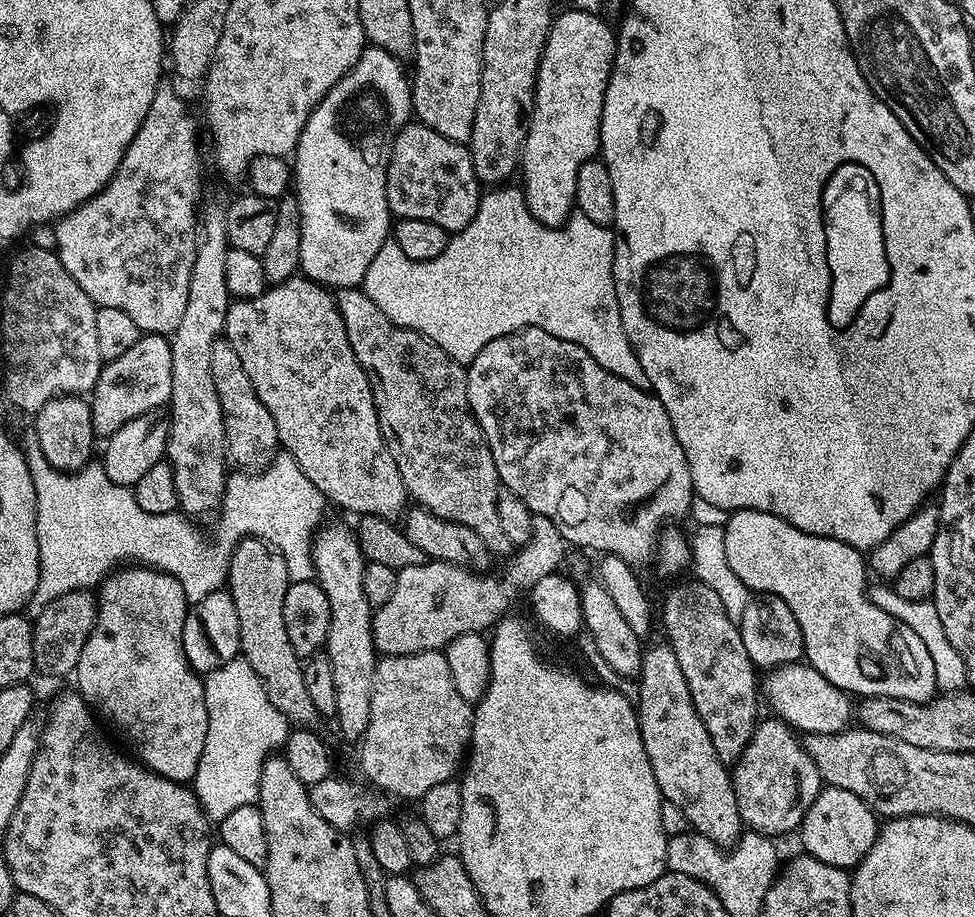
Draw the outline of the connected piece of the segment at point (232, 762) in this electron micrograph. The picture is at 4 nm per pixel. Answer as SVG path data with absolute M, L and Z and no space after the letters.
M243 659L231 660L226 666L203 677L206 694L206 746L194 781L194 791L209 821L219 822L238 806L256 804L262 766L268 757L283 749L288 740L290 721L270 702L264 683Z

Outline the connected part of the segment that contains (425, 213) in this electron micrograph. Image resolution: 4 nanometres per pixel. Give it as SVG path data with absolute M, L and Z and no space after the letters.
M419 122L404 125L404 129L394 138L386 170L386 202L396 220L419 218L422 222L434 222L434 226L442 226L442 230L455 234L470 226L480 209L481 195L482 185L474 170L471 151L465 145L442 138L438 130L430 130L430 126Z

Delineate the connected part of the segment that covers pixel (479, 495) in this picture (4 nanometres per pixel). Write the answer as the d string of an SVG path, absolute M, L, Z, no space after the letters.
M363 287L339 289L335 298L336 309L342 314L342 322L346 326L346 338L350 338L350 346L362 370L368 375L384 441L390 454L394 454L394 462L398 462L398 474L402 474L409 497L419 507L438 514L438 518L470 526L470 530L482 538L489 553L511 553L514 545L510 538L506 538L498 518L498 494L502 490L500 475L494 466L484 431L472 414L465 365L451 360L446 350L438 347L433 340L427 340L409 328L392 324L390 318L386 318L386 314L382 314L382 310L370 302Z

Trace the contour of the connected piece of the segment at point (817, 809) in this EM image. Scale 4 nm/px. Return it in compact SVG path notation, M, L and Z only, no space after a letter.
M824 786L821 787L818 798L814 798L810 810L806 810L804 821L798 829L798 837L804 843L803 851L818 858L818 862L852 870L862 862L862 858L866 858L870 846L874 846L877 831L876 813L870 806L866 806L866 802L862 802L862 798L858 798L858 794Z

